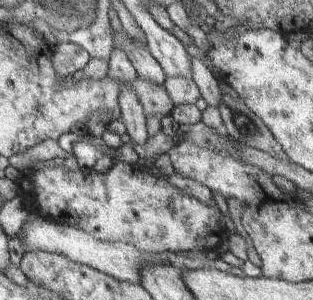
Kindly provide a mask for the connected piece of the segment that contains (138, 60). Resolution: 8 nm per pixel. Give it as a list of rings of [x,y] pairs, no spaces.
[[[113,31],[113,40],[115,40],[113,42],[115,47],[121,48],[125,54],[129,55],[130,61],[141,80],[147,80],[147,82],[157,84],[157,86],[164,84],[165,77],[161,73],[160,64],[155,59],[147,56],[144,51],[138,49],[124,31]]]

